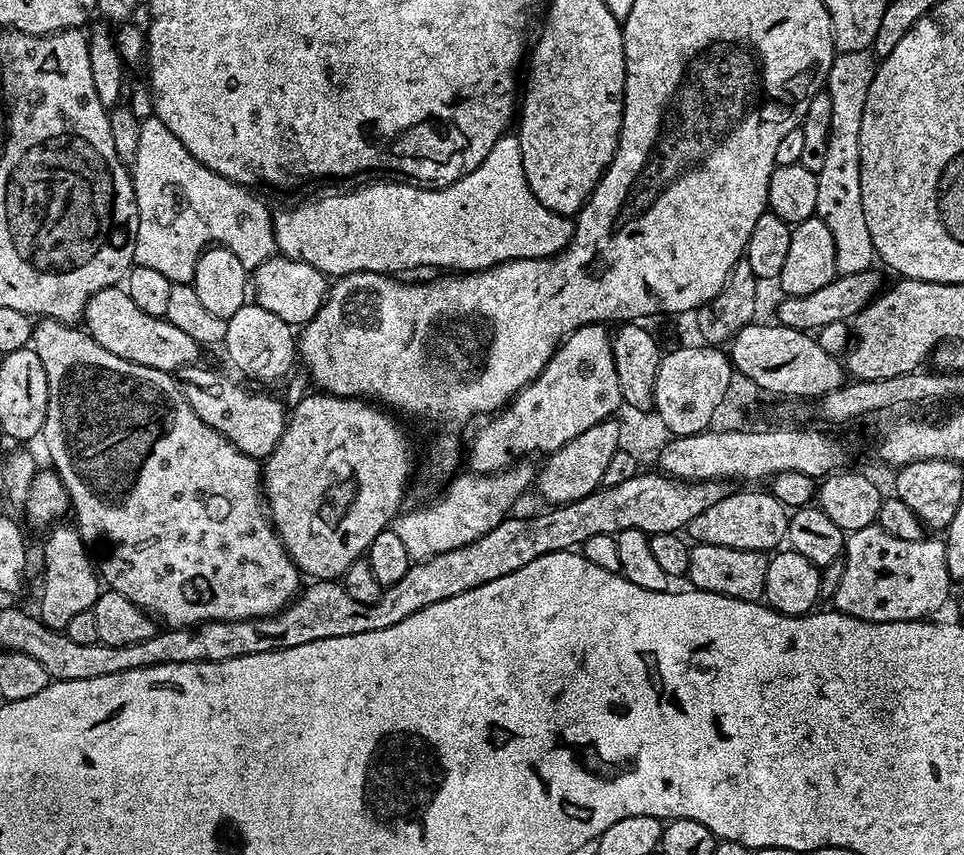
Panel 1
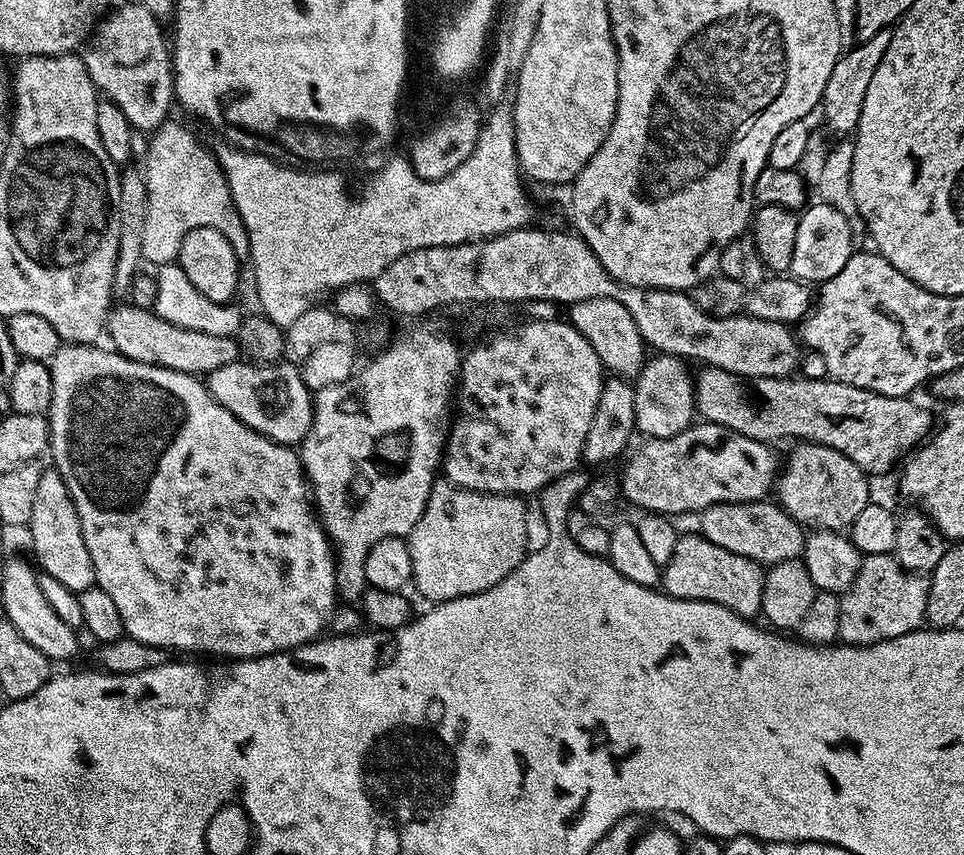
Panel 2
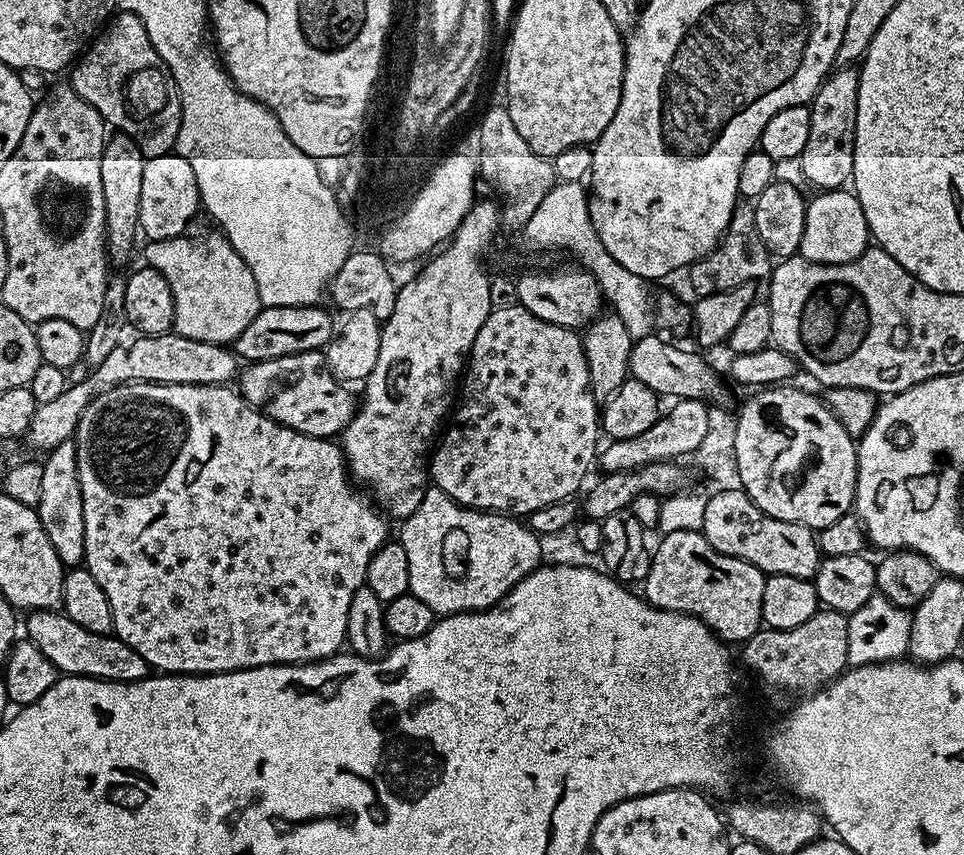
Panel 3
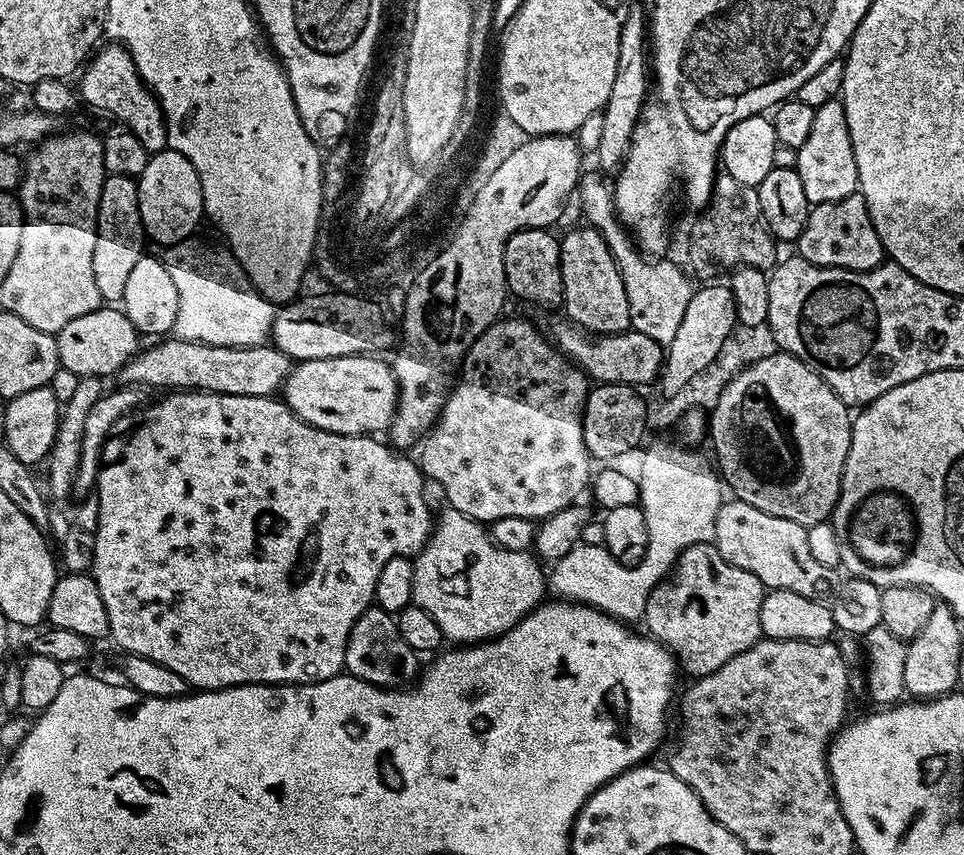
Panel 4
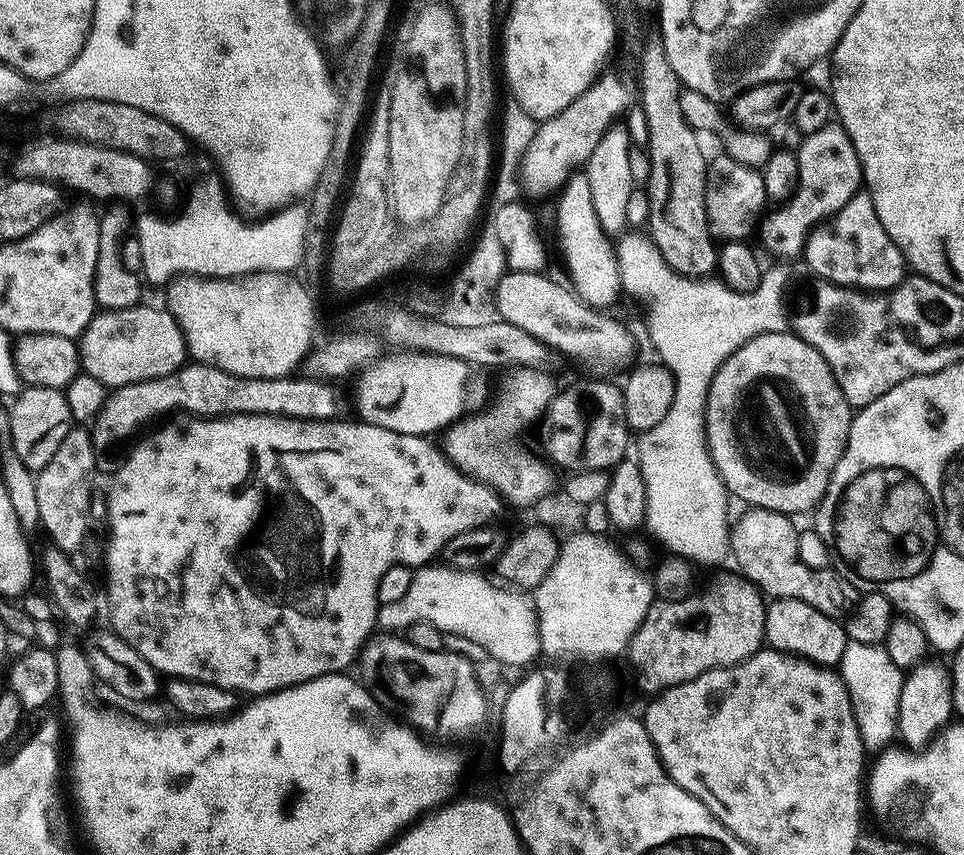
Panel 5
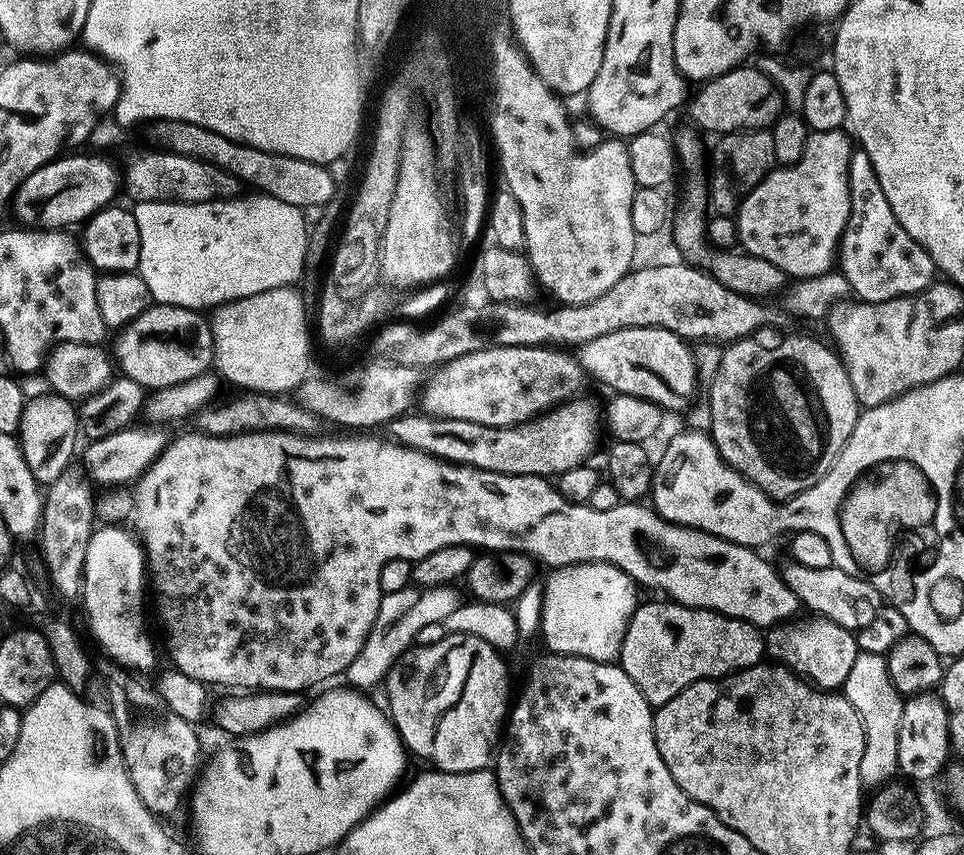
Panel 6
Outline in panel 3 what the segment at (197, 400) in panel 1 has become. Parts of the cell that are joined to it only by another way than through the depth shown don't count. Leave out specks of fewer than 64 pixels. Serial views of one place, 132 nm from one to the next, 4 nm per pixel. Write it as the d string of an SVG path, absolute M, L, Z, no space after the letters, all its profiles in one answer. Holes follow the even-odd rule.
M319 351L296 353L257 364L249 363L239 373L239 395L251 408L261 409L276 424L307 436L336 438L348 427L358 411L357 397L352 397L322 363Z

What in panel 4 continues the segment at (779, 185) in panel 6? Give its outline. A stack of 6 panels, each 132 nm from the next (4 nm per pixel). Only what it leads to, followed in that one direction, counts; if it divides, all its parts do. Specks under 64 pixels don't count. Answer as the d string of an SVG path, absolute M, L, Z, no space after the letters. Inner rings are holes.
M843 99L822 102L815 108L814 123L810 125L810 134L806 142L795 149L794 167L802 178L802 187L806 190L809 205L838 202L847 196L857 195L860 179L858 162L854 162L854 150L850 142L850 126L846 126L846 110Z

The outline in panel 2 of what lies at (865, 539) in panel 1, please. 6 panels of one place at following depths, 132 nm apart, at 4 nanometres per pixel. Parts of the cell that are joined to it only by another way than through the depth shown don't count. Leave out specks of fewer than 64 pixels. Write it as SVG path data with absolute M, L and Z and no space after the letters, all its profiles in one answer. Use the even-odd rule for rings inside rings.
M891 553L864 556L861 559L858 577L840 596L839 641L854 646L868 645L919 631L927 619L925 612L926 604L929 601L930 584L931 581L925 575L905 571Z

